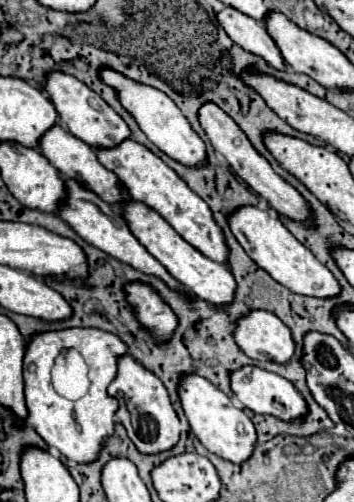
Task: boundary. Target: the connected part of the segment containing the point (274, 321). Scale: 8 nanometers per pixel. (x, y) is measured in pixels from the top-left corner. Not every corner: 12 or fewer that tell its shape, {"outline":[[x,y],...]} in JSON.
{"outline":[[267,311],[237,323],[235,341],[257,361],[289,363],[291,329]]}

